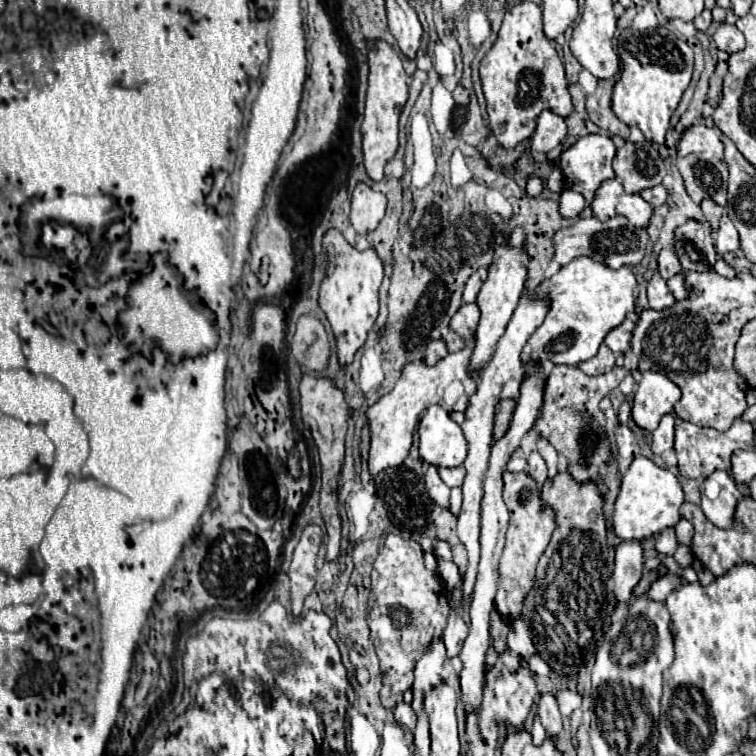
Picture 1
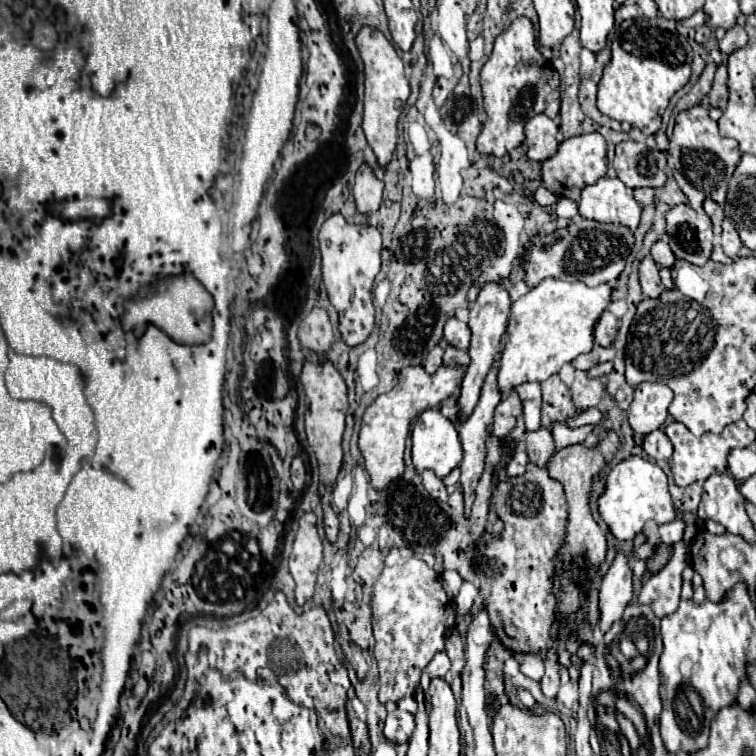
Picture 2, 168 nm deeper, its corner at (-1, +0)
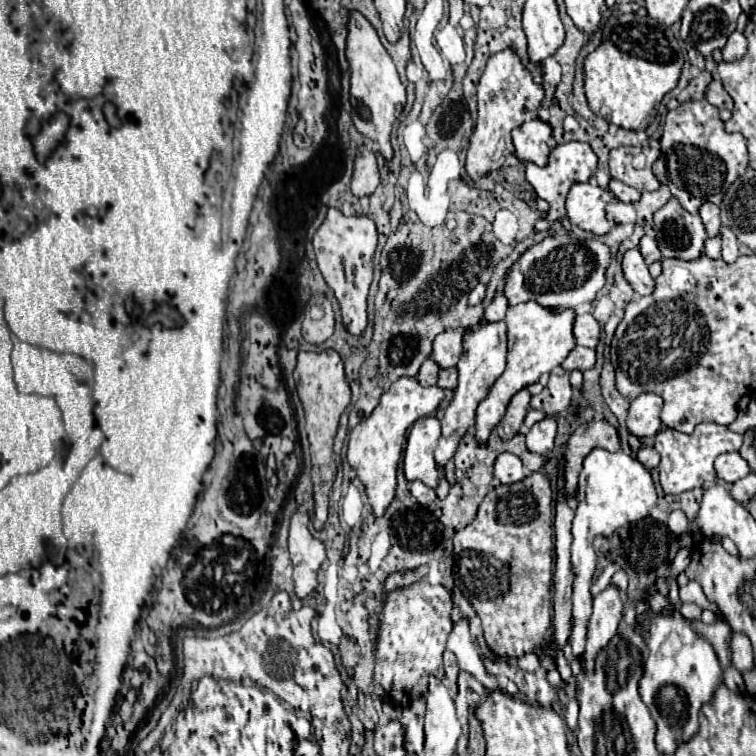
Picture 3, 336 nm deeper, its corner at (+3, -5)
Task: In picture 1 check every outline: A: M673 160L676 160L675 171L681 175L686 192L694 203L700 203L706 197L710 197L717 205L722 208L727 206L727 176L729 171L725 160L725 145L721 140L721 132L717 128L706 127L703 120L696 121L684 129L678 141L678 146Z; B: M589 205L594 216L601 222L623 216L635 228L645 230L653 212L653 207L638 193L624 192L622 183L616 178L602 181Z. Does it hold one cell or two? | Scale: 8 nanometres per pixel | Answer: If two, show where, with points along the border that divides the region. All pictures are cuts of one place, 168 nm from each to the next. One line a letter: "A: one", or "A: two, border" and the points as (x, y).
A: one
B: one

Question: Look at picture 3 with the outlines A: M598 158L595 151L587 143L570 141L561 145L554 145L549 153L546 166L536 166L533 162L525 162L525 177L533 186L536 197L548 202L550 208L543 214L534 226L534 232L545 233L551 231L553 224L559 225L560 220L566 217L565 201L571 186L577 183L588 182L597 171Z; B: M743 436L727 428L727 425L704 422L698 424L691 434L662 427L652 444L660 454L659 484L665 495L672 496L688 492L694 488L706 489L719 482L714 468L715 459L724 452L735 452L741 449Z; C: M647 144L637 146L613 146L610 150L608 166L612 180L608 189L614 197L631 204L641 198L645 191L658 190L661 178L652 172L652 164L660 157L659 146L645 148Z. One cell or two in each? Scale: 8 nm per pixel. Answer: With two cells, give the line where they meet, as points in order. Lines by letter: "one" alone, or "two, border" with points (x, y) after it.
A: one
B: one
C: two, border (612, 179), (619, 179), (641, 192)

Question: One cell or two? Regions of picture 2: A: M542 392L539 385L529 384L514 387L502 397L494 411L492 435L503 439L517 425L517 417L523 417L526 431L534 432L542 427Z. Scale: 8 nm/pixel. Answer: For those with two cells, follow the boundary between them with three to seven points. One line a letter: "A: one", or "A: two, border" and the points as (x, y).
A: two, border (514, 389), (514, 392), (520, 399), (522, 414)

